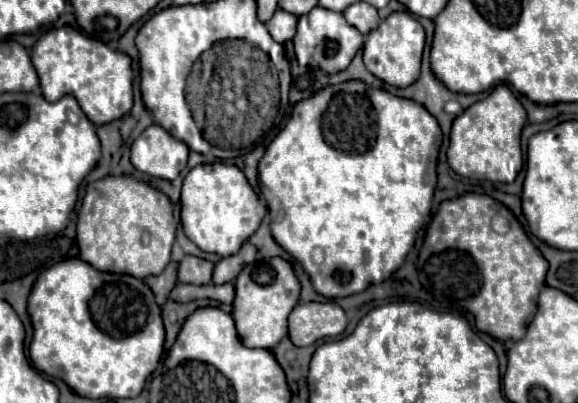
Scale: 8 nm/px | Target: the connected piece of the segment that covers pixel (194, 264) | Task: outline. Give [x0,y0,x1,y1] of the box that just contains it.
[179,256,213,284]

